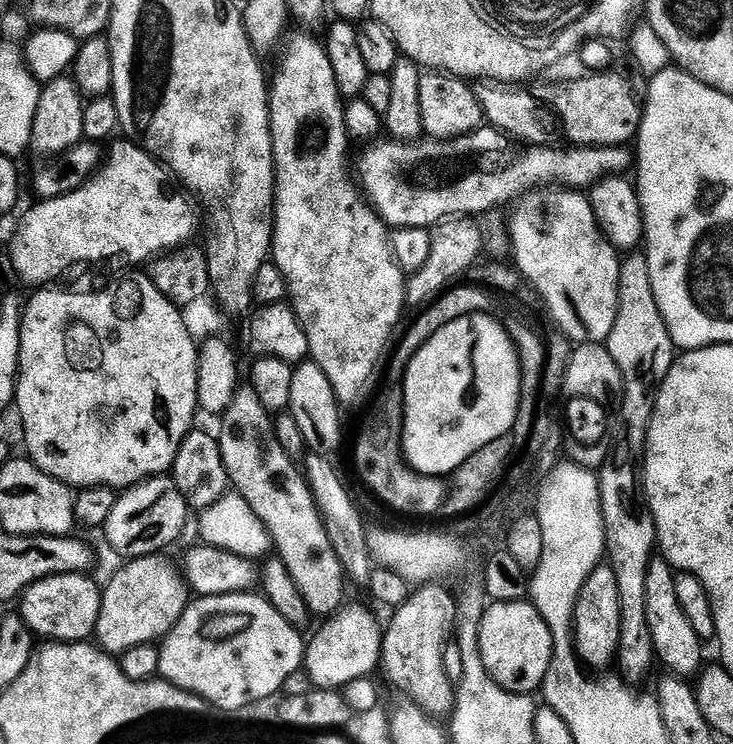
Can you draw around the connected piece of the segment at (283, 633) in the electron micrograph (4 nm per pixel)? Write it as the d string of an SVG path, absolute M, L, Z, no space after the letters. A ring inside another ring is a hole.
M245 590L242 592L227 592L221 596L201 596L193 599L189 603L188 609L178 618L178 622L170 629L159 645L160 649L160 670L159 675L167 680L169 684L176 684L180 688L185 688L187 692L193 692L196 696L201 696L206 702L217 704L220 708L244 708L247 704L256 704L259 700L268 700L275 692L279 693L283 689L286 678L290 674L301 671L305 663L306 636L303 636L298 629L292 625L293 621L272 604L267 596L259 591Z

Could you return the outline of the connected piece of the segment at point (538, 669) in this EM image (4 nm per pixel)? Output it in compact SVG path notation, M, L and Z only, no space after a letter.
M527 599L522 600L497 600L489 603L484 617L480 620L480 648L478 654L483 658L492 677L508 692L517 694L532 694L543 685L546 674L550 670L554 642L552 641L552 624L549 617L541 614L535 604Z

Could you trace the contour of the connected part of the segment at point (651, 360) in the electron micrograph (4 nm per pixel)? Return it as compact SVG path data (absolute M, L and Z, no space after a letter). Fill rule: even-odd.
M640 250L623 257L620 265L620 309L614 330L608 335L606 347L621 377L643 376L646 382L654 379L656 372L665 373L670 370L678 355L678 345L672 340L672 334L654 296L647 251Z

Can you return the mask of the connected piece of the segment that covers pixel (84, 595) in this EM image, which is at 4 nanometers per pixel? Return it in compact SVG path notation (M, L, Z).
M63 572L34 582L19 597L18 615L28 629L48 642L88 642L96 635L102 588L83 572Z

